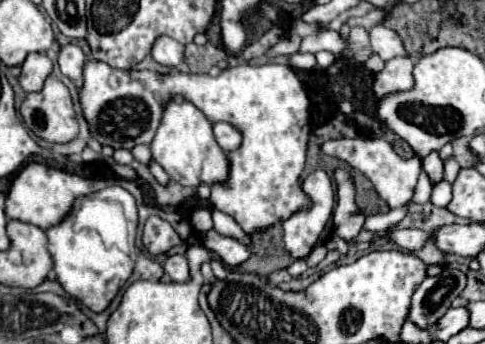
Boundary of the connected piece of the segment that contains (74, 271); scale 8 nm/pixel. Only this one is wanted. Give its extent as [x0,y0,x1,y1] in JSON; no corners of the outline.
[46,187,138,311]

